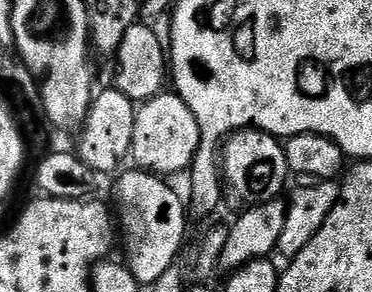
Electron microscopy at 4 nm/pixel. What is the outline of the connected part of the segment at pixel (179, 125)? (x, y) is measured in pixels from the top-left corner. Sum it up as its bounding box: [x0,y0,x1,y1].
[132,91,201,175]

